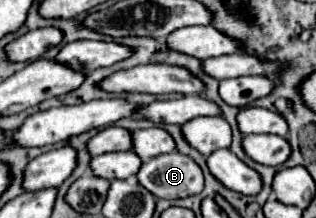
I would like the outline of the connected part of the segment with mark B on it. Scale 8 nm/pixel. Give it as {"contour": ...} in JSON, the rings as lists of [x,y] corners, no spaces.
{"contour":[[[178,151],[152,157],[136,177],[158,199],[190,197],[204,189],[204,175],[198,163]]]}

